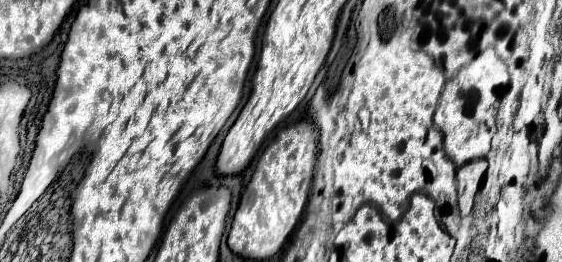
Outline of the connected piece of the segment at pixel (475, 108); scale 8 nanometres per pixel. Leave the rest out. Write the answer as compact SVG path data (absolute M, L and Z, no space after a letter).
M492 47L476 55L470 65L462 67L456 77L446 81L434 113L434 123L442 131L444 151L456 167L462 167L474 159L482 159L490 151L490 139L496 133L498 105L506 87L508 69Z

